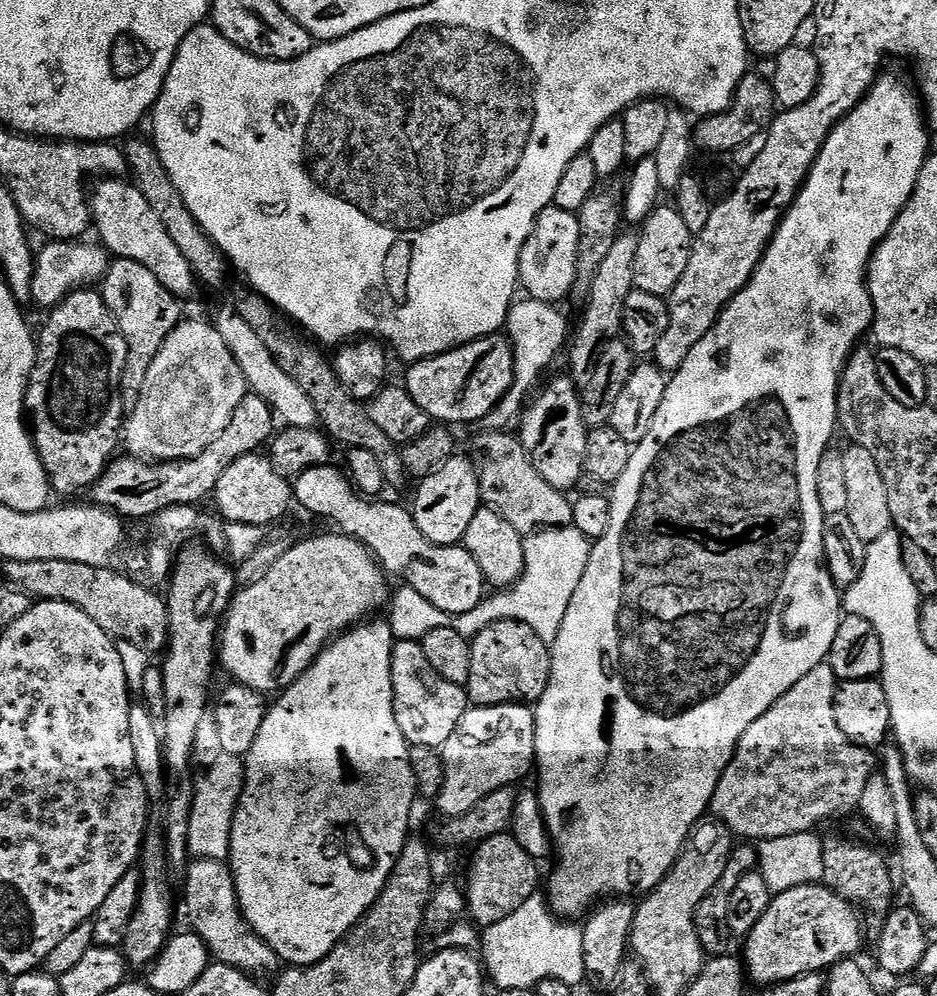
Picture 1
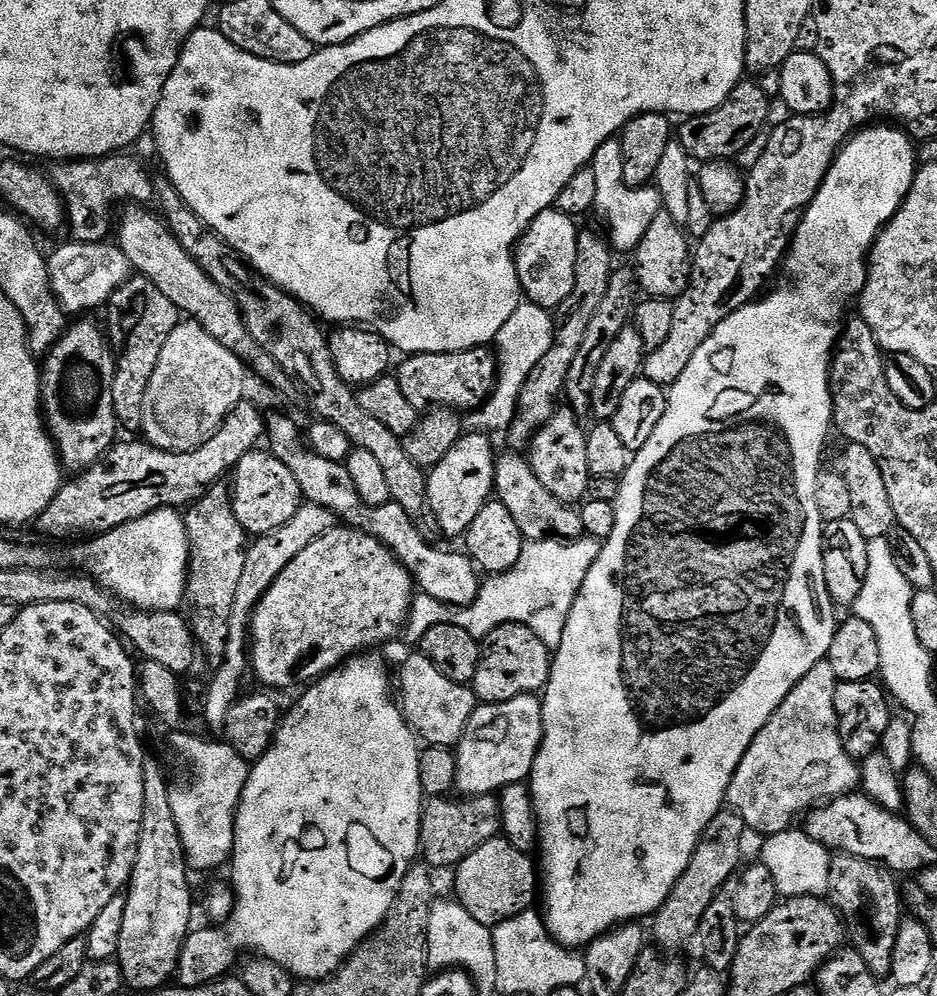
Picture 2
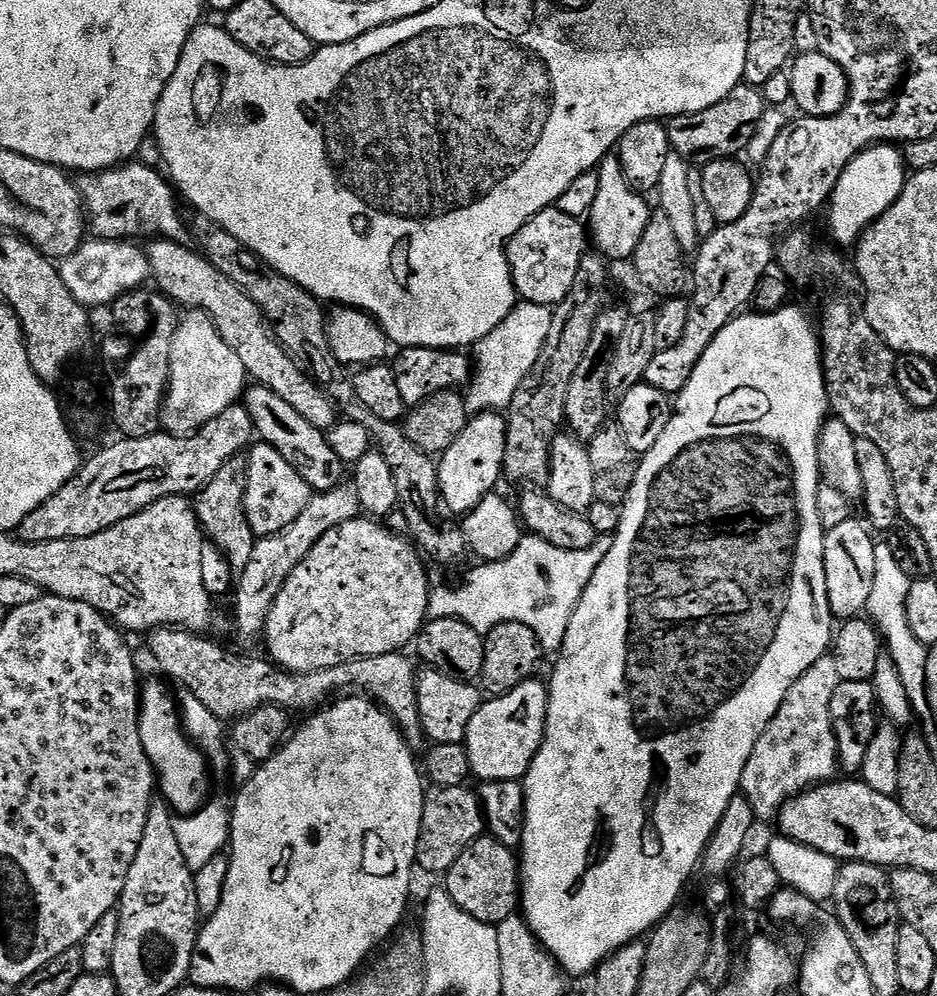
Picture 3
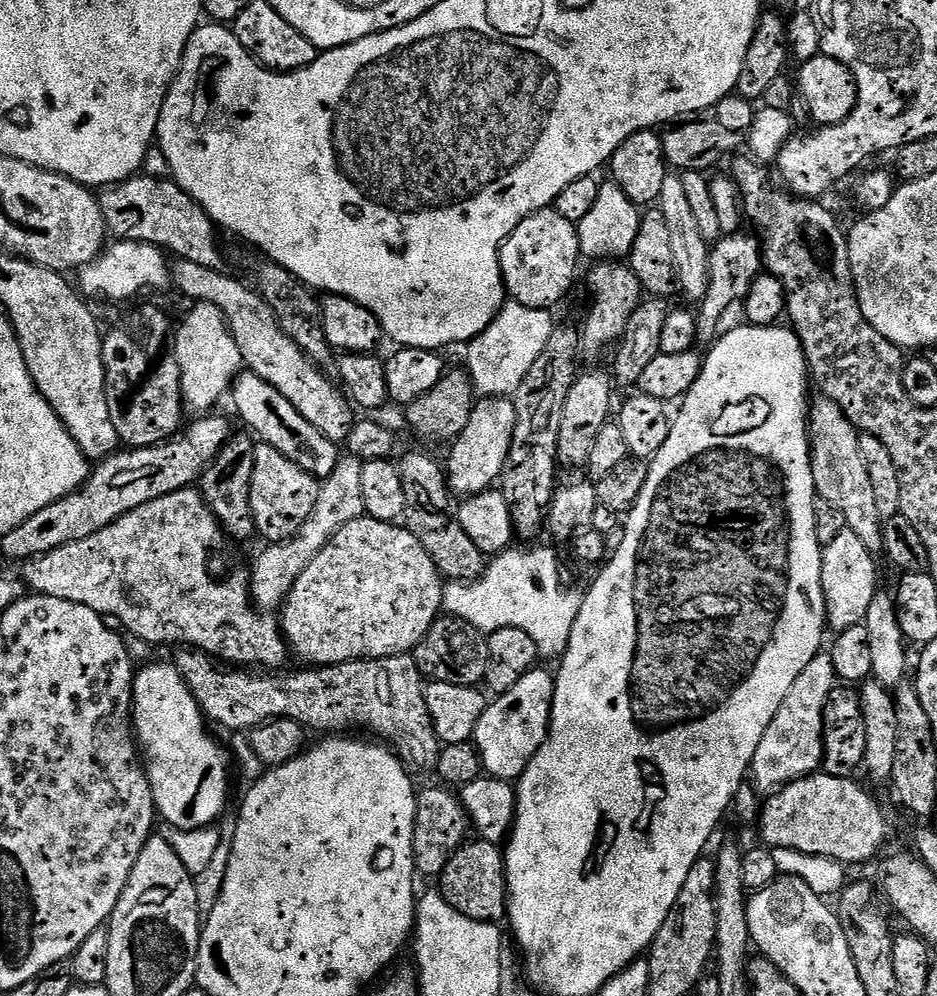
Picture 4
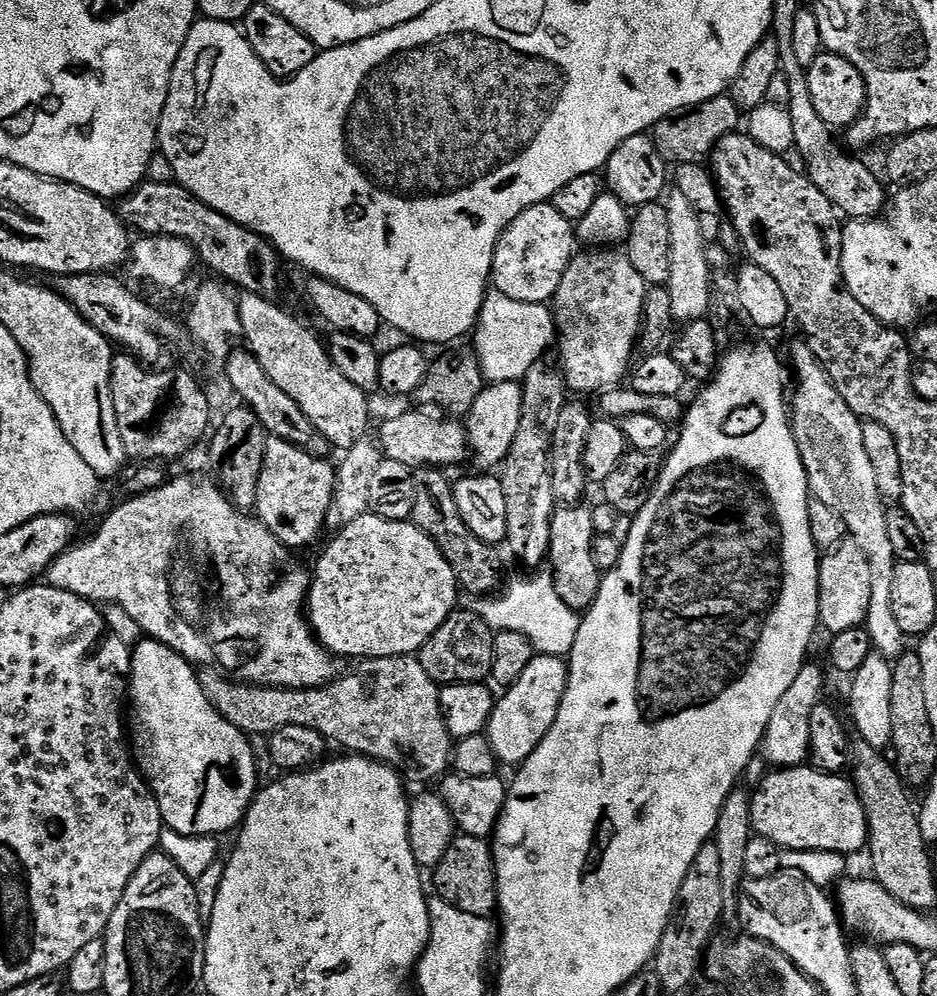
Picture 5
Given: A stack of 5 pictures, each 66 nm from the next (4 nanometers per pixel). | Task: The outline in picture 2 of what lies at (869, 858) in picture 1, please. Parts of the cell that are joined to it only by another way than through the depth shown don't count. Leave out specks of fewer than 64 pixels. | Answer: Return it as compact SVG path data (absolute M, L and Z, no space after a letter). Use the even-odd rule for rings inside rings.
M836 854L832 857L830 868L830 886L827 895L830 903L840 913L845 925L847 935L850 937L851 947L862 958L862 962L868 964L868 969L877 978L888 978L892 974L892 963L894 962L894 942L898 942L898 926L902 919L900 913L900 900L902 904L902 892L896 885L897 877L893 875L884 865L876 863L875 860L858 858L857 856L846 856Z

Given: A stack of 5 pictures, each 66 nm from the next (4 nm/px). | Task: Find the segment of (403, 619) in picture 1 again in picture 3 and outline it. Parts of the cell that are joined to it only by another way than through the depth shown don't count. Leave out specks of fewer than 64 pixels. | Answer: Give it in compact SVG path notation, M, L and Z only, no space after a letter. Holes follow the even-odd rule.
M533 534L521 535L514 554L510 554L505 560L490 560L481 563L481 568L476 568L468 576L465 584L460 584L456 589L440 588L428 597L428 614L433 620L438 618L454 618L469 624L474 630L487 634L494 630L502 622L522 622L522 626L530 626L538 638L538 642L544 647L545 653L559 653L564 645L564 639L570 626L570 618L590 582L594 578L594 570L602 562L602 558L614 546L615 535L599 535L596 544L586 550L559 549L550 541L543 540Z

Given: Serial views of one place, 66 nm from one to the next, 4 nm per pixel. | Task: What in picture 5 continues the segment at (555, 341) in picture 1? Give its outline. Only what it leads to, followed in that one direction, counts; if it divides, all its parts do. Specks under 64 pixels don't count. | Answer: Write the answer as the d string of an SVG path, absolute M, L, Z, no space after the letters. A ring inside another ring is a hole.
M489 289L484 297L483 308L477 320L472 339L474 350L481 357L481 366L485 381L497 383L500 381L523 381L530 367L545 357L548 346L553 345L555 339L555 317L551 309L545 304L517 302L506 297L496 289Z

